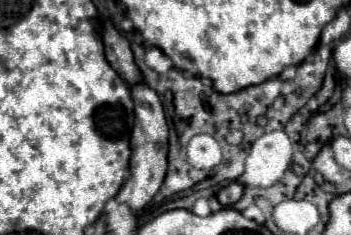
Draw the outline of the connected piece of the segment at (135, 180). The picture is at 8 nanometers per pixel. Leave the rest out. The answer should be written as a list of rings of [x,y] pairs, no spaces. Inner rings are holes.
[[[133,85],[131,95],[135,101],[135,127],[131,133],[131,177],[117,193],[117,201],[129,203],[129,207],[139,215],[139,211],[151,201],[151,197],[163,185],[167,175],[167,155],[169,155],[169,129],[163,113],[163,105],[153,89],[143,85]]]

